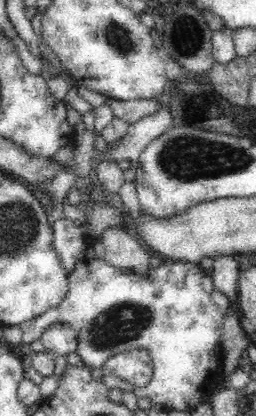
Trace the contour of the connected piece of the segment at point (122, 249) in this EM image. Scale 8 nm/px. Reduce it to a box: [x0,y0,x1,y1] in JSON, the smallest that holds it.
[101,227,153,274]

